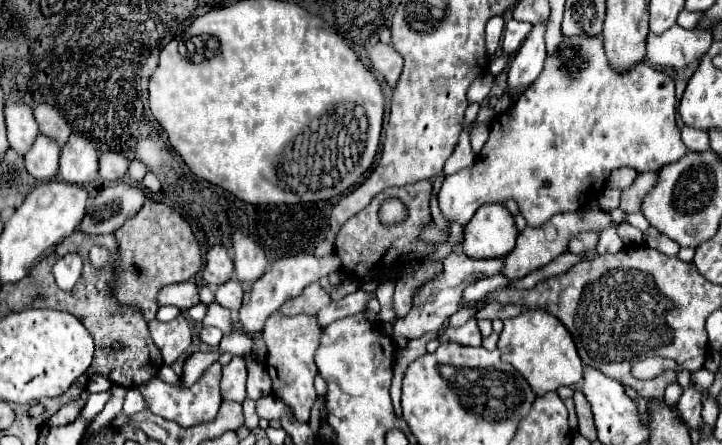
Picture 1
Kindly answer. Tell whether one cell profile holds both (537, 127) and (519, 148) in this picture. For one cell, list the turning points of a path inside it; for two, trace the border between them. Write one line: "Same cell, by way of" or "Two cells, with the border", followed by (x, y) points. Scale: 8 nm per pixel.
Same cell, by way of (526, 138)

